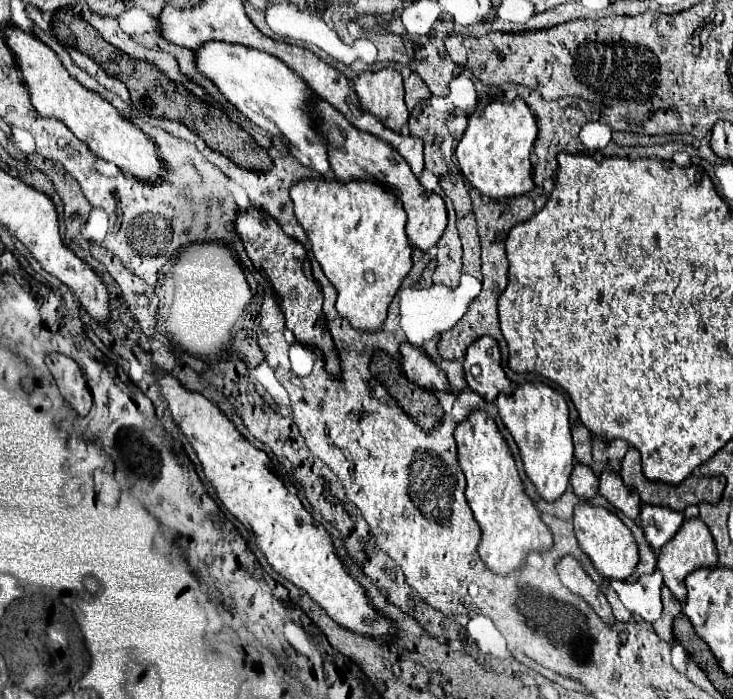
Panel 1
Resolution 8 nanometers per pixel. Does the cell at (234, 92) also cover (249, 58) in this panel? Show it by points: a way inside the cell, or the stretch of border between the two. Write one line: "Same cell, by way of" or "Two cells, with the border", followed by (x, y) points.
Same cell, by way of (248, 81)

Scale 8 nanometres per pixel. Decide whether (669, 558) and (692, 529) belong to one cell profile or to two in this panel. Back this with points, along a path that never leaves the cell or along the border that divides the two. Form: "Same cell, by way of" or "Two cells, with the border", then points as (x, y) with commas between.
Same cell, by way of (681, 548)

